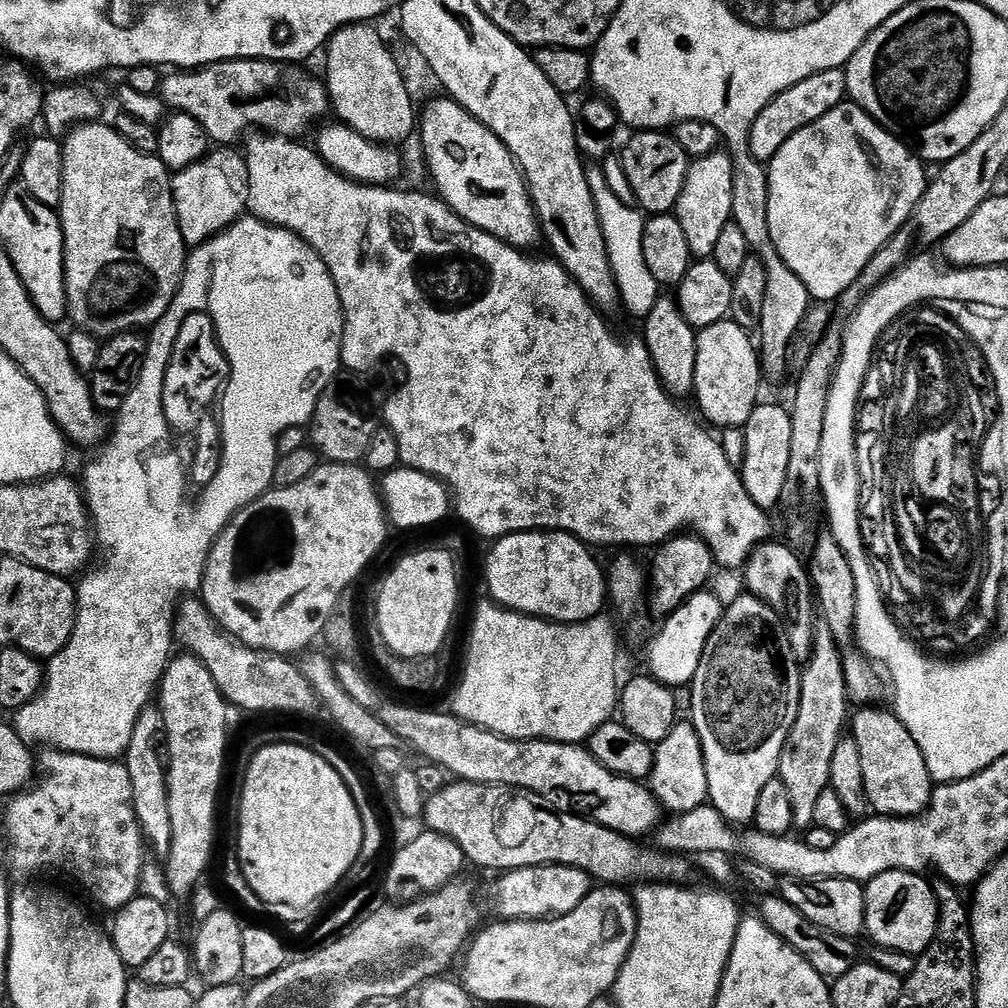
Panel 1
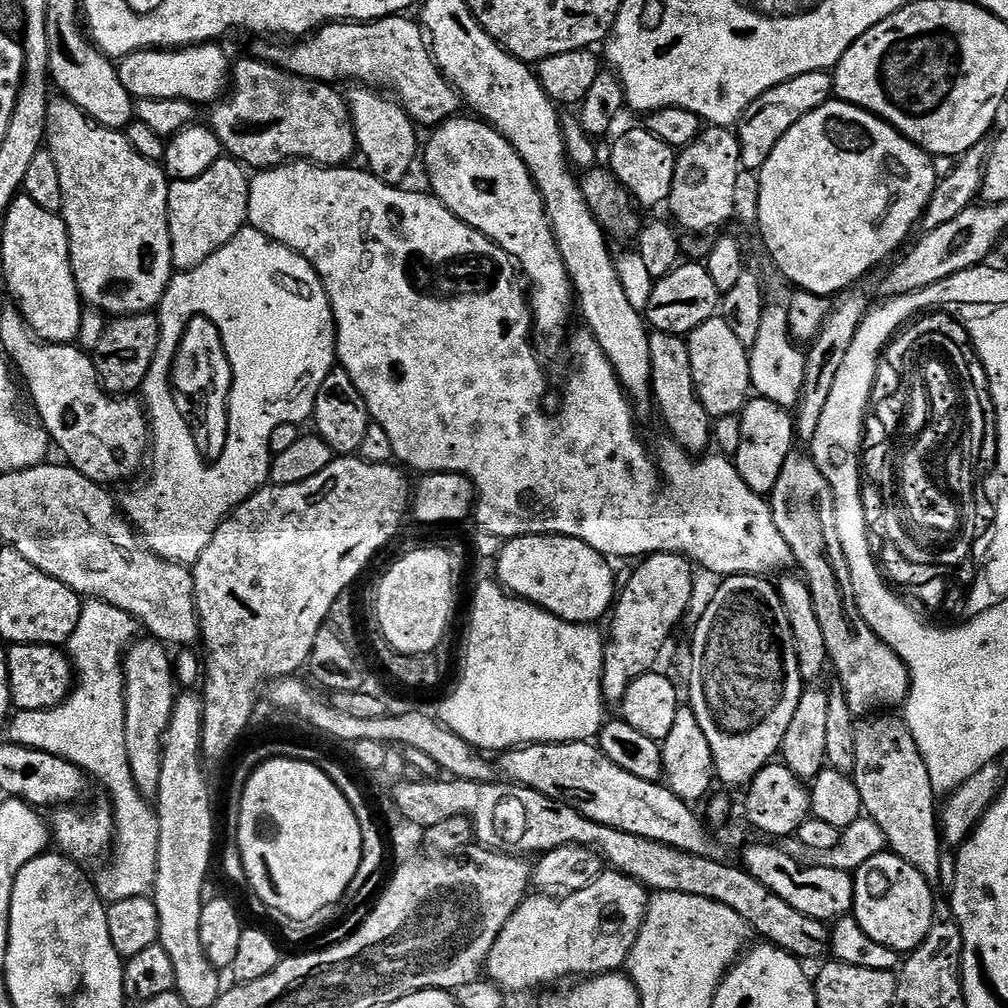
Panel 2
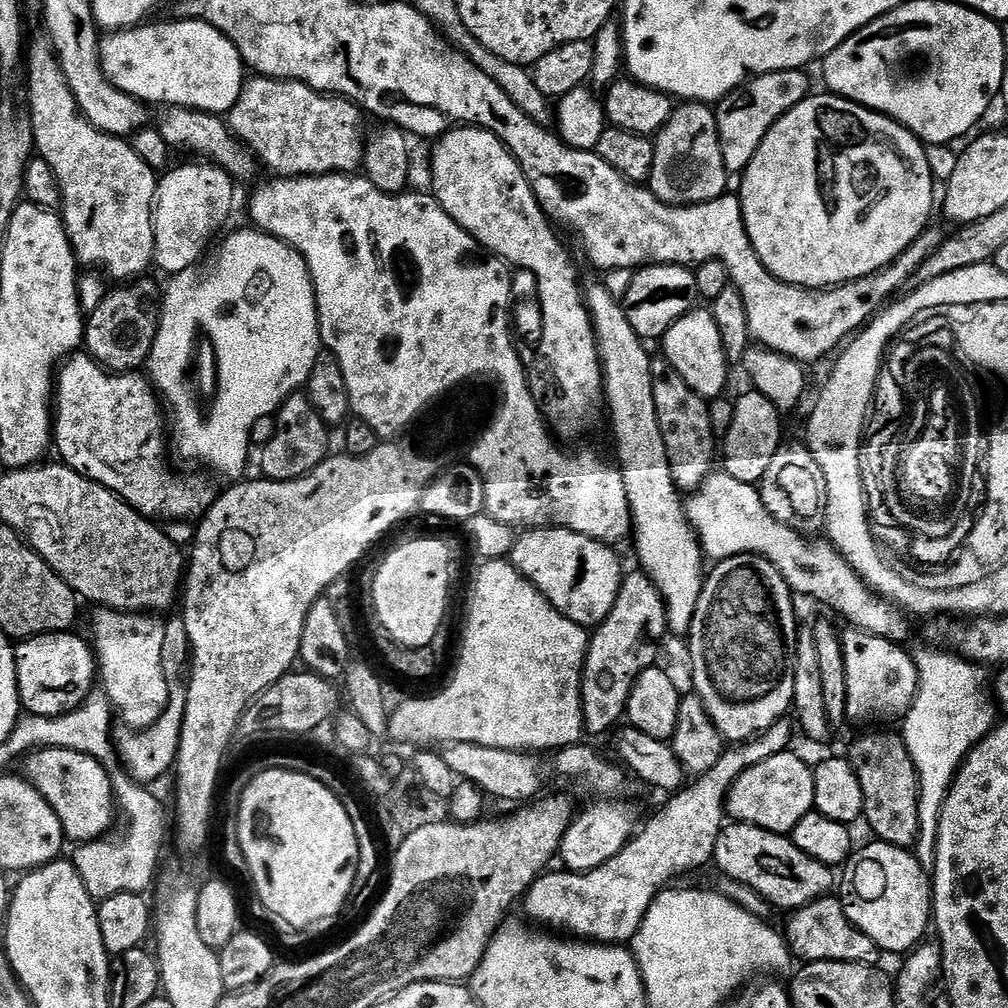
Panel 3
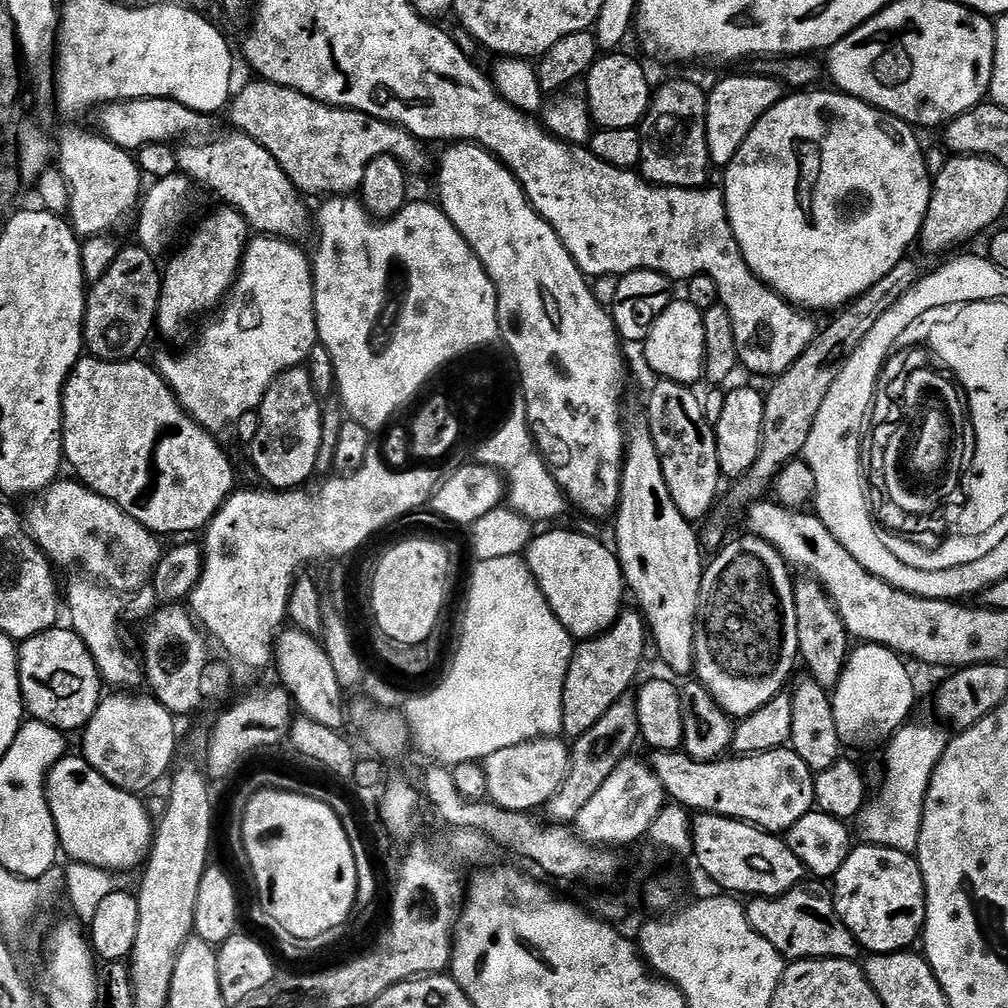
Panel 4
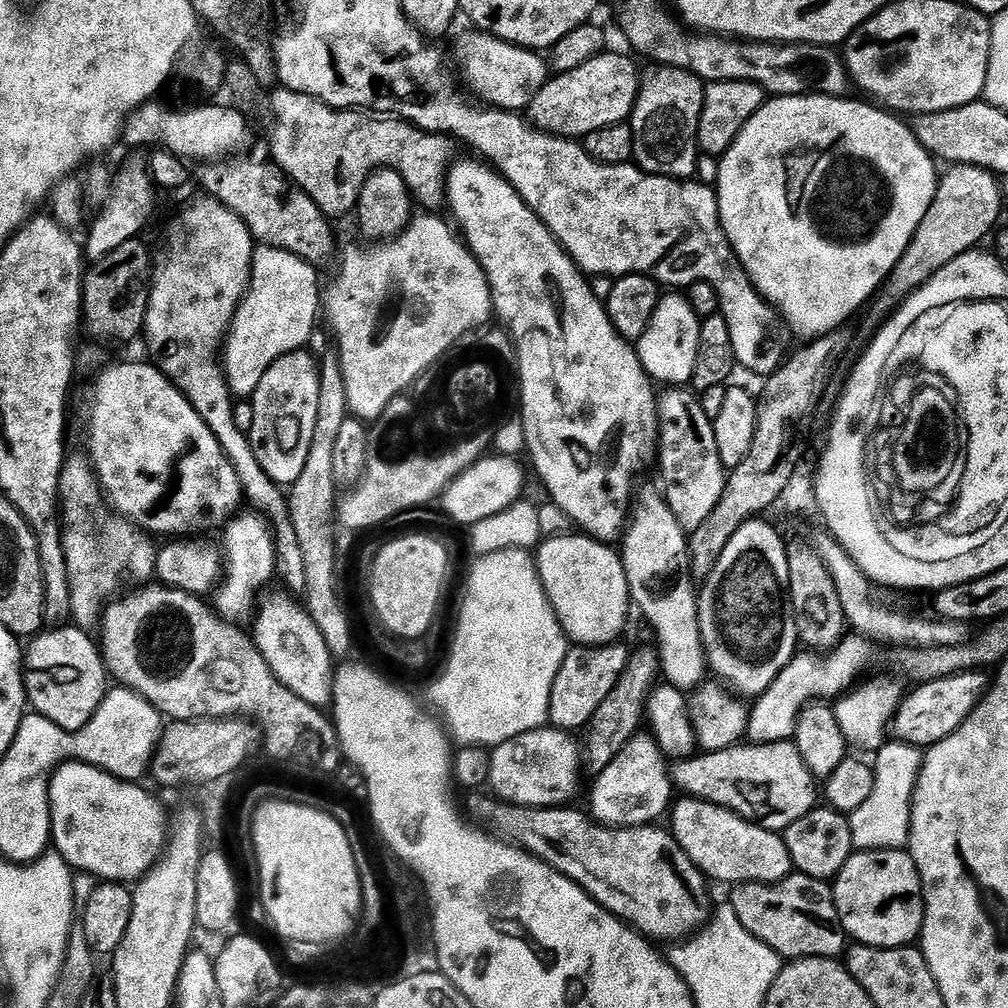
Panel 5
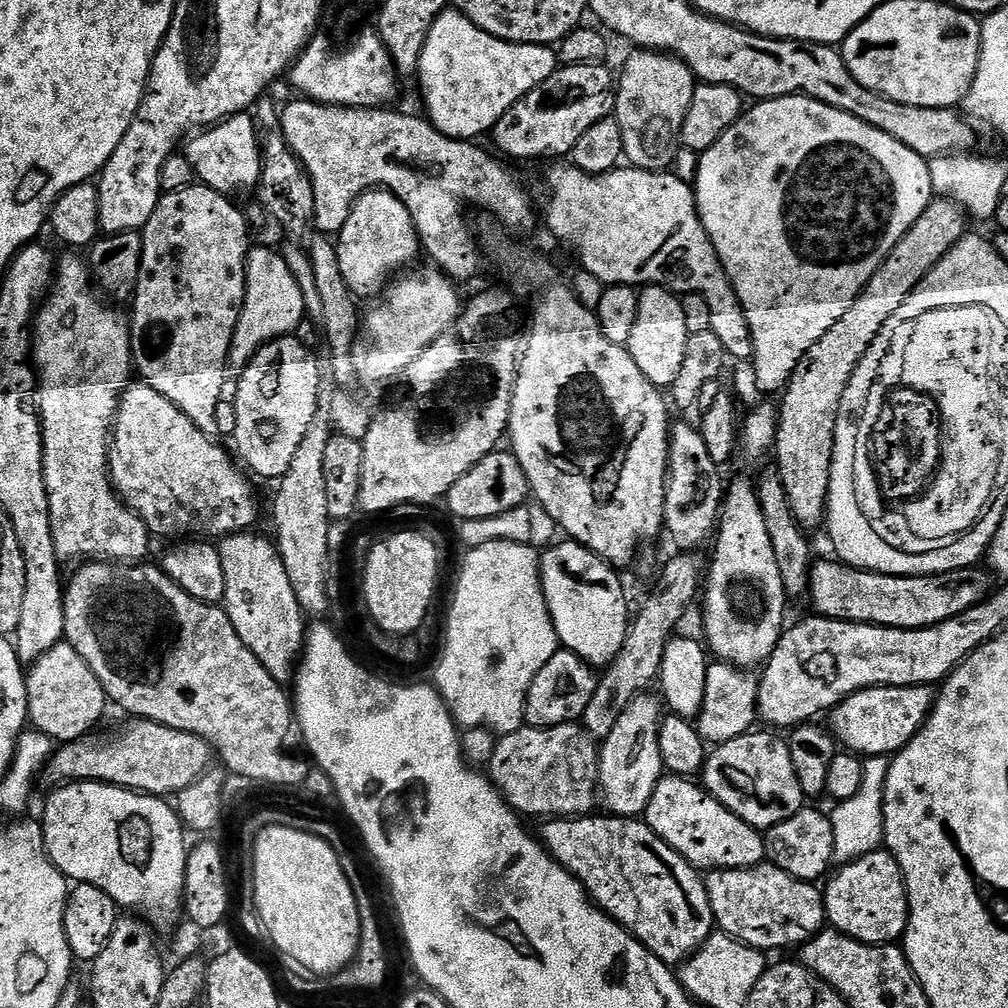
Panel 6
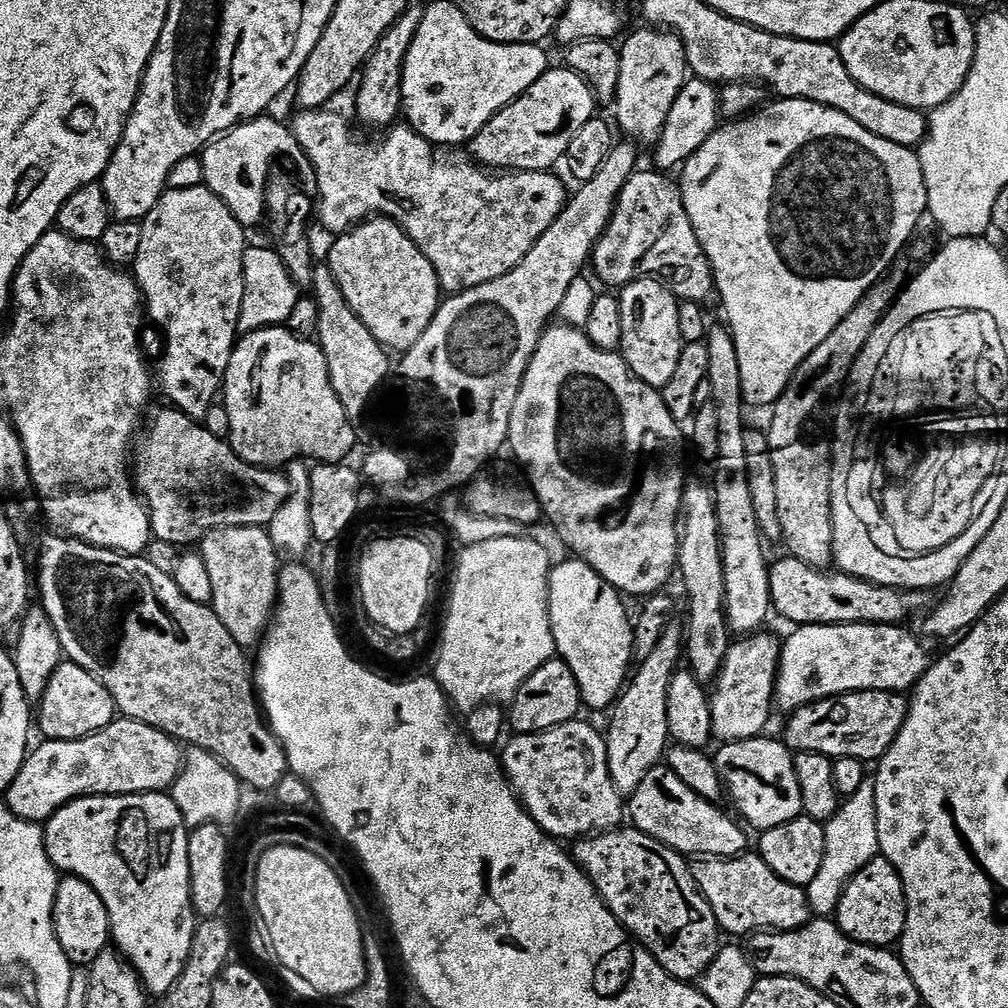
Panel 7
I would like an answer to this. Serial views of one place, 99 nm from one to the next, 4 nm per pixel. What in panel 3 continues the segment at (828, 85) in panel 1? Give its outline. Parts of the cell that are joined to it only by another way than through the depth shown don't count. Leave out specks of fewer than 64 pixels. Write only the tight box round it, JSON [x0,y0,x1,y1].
[715,68,813,174]

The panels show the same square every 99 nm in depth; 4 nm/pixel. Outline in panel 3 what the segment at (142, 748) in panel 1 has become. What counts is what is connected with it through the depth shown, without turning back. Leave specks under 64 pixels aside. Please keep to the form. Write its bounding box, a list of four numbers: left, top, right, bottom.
[91,606,172,731]

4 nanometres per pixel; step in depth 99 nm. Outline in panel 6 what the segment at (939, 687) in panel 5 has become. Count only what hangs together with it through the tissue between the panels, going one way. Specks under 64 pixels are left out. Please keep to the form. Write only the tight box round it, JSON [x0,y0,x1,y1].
[830,685,937,758]

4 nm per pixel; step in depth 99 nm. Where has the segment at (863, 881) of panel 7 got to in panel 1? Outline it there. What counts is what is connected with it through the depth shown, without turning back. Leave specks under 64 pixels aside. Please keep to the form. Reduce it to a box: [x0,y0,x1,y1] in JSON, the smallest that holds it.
[864,868,938,956]

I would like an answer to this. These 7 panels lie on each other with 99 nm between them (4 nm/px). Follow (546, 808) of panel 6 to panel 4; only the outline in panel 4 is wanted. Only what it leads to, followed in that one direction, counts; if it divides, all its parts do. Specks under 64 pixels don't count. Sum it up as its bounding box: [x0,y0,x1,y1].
[482,738,572,813]

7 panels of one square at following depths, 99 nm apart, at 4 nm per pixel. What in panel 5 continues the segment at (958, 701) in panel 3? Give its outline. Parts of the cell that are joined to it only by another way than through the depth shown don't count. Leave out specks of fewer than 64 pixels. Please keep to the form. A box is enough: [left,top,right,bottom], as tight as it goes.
[848,742,918,852]

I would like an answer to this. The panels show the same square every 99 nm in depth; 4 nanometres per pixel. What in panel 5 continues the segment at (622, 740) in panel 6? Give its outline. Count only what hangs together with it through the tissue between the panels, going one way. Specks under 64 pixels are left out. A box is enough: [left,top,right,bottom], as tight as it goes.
[590,734,674,828]

